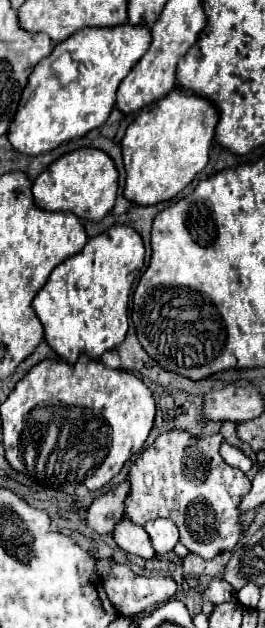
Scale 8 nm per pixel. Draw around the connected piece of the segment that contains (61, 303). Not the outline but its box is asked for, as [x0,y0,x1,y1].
[32,226,144,364]

